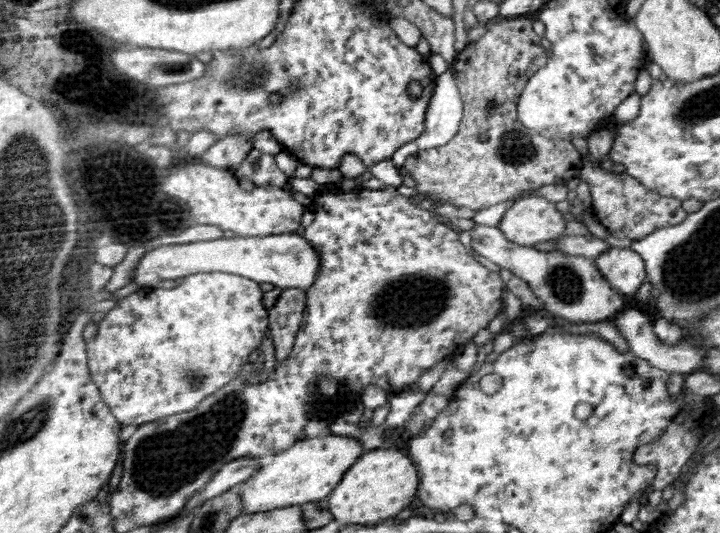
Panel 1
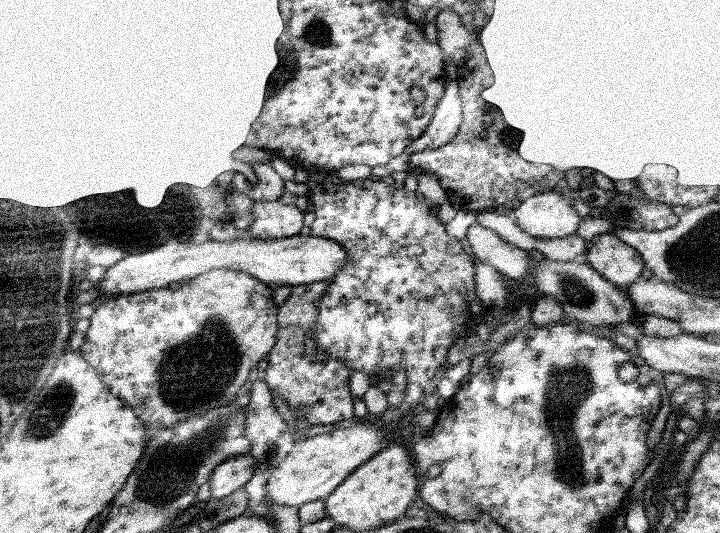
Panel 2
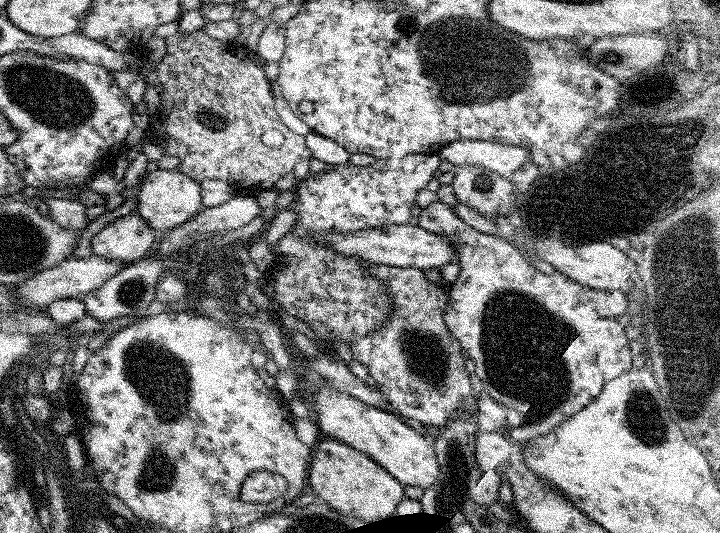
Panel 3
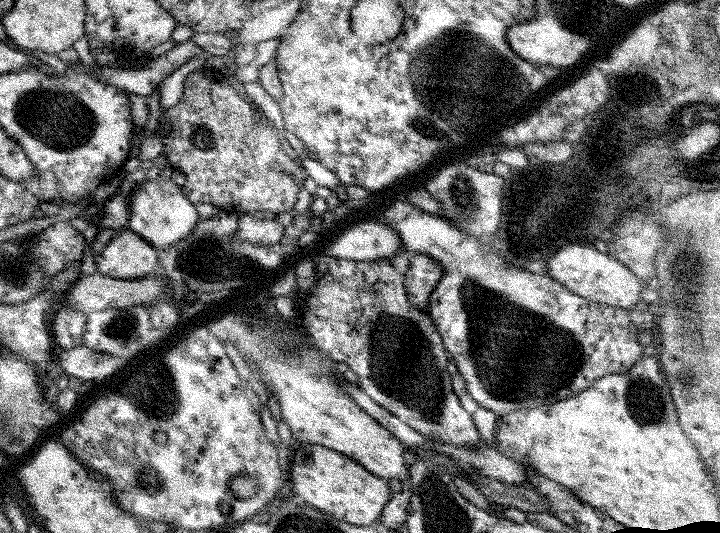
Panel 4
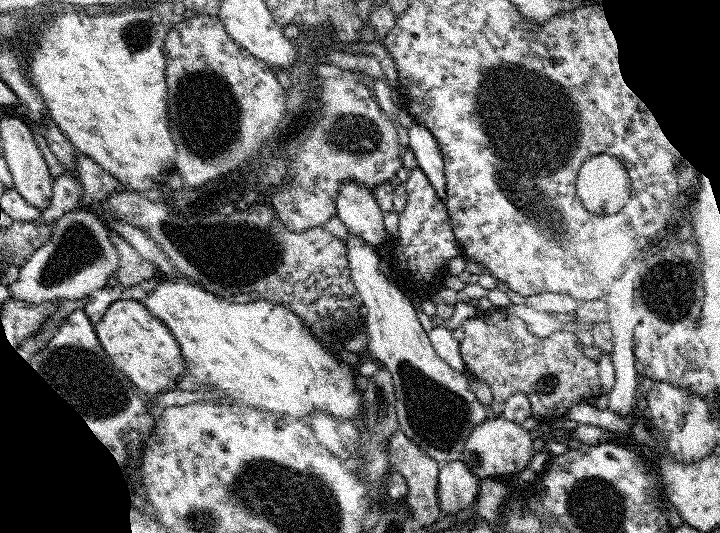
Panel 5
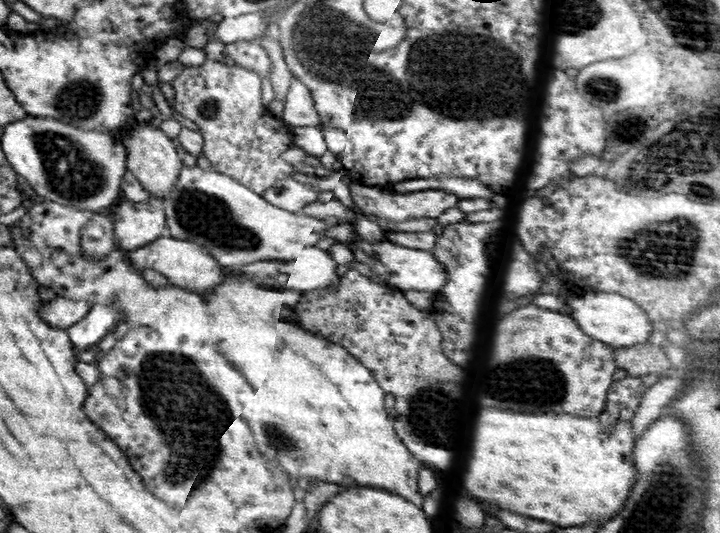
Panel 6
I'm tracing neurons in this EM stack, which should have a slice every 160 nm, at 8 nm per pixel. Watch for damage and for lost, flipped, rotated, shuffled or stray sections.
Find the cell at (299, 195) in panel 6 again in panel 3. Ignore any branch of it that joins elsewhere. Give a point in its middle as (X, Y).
(241, 209)

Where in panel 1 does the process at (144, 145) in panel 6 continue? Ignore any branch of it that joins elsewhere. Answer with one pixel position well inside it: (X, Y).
(528, 222)

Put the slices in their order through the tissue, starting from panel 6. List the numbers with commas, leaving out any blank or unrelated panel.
6, 5, 4, 3, 2, 1

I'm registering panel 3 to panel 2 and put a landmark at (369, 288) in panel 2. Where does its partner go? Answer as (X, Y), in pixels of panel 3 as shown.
(359, 276)

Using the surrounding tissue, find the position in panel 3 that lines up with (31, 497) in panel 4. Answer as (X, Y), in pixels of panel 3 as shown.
(51, 500)

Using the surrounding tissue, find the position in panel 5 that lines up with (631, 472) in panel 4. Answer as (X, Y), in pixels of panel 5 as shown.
(75, 65)

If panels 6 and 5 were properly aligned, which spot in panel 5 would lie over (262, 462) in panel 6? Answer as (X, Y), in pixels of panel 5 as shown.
(222, 425)

